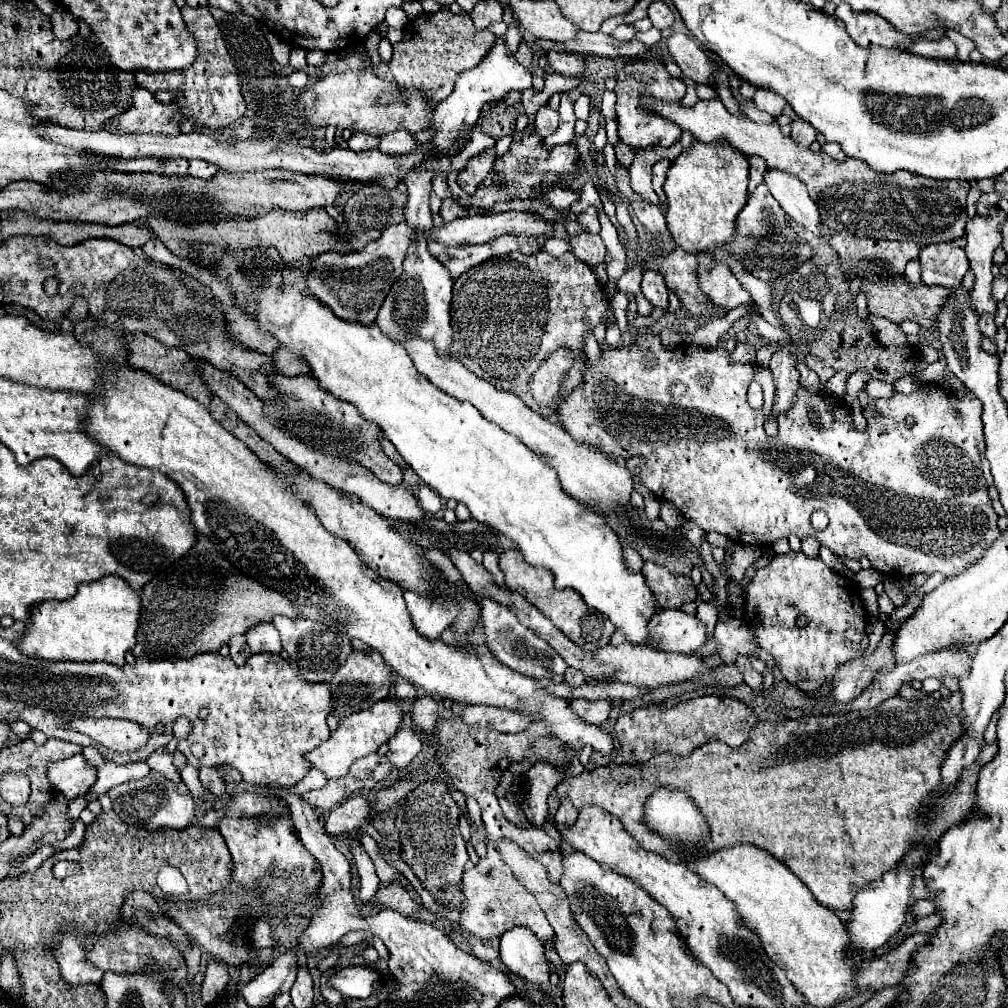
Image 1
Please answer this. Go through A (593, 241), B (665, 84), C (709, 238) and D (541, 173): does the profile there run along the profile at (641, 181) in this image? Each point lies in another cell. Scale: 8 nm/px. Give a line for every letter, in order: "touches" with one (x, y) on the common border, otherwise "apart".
A: apart
B: touches (647, 147)
C: touches (677, 156)
D: apart

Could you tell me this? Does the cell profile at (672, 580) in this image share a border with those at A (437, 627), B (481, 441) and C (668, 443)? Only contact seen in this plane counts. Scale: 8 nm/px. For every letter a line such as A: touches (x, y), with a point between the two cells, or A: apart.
A: apart
B: touches (651, 589)
C: apart

